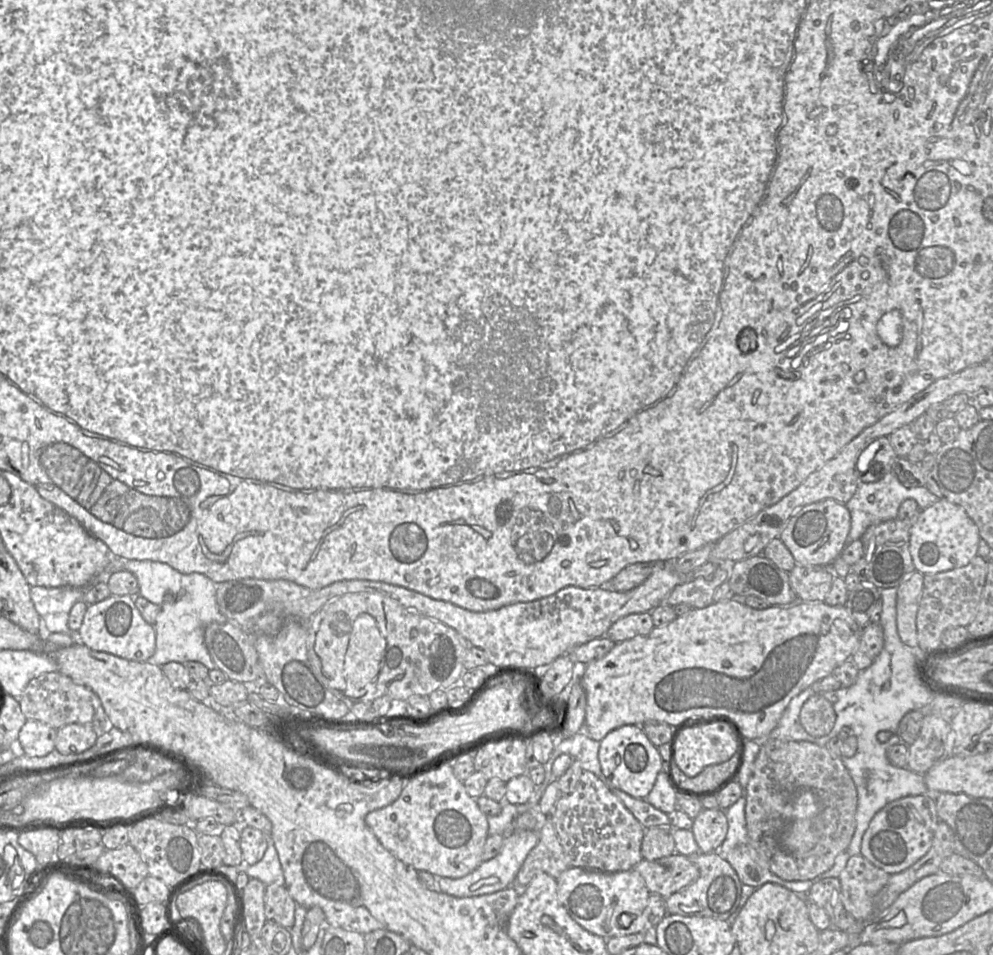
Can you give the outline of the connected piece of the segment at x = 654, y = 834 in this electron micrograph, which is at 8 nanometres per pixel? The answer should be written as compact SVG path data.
M671 825L645 828L640 850L642 859L654 861L674 854L673 830Z

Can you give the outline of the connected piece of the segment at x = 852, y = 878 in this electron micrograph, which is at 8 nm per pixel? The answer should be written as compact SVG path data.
M861 854L851 856L839 876L842 903L858 922L873 919L874 897L887 884L890 874Z

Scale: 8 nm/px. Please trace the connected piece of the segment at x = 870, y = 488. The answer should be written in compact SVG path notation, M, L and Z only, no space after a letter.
M893 472L887 473L878 482L859 482L855 494L845 504L851 516L851 528L845 546L860 539L870 526L898 518L898 509L906 499L914 499L919 509L925 509L939 500L926 487L906 488Z

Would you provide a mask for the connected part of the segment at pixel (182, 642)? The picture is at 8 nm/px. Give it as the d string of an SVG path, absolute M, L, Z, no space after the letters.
M112 558L106 568L106 577L118 570L127 570L135 575L139 584L138 594L156 604L159 608L156 622L156 650L148 662L162 667L169 662L181 664L196 661L209 670L216 668L204 642L205 628L213 623L227 622L218 608L217 584L201 573L182 574L167 563Z

